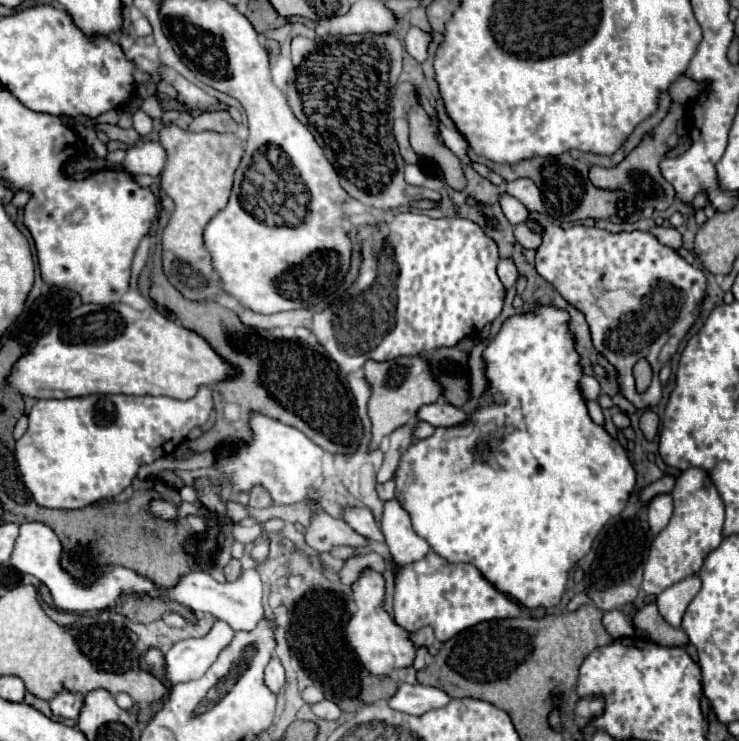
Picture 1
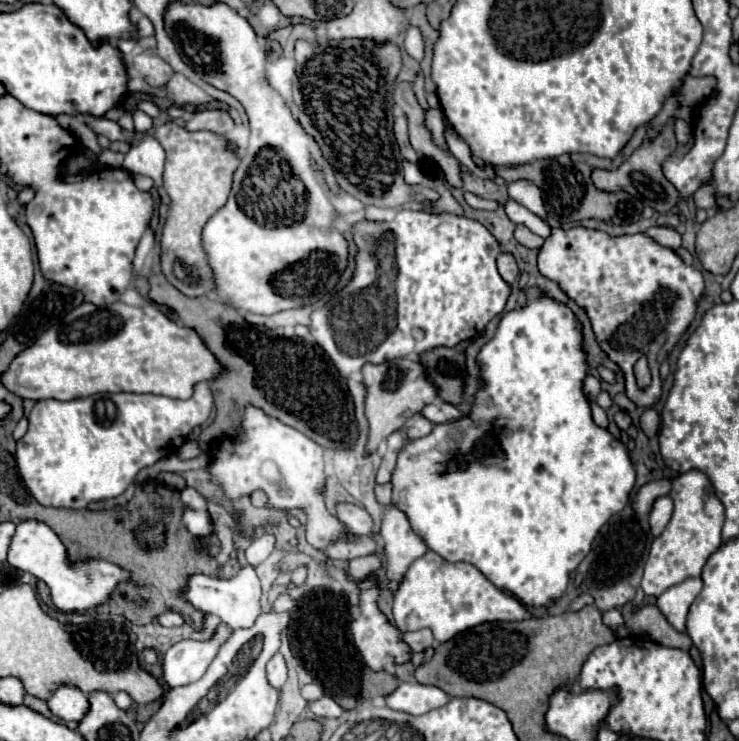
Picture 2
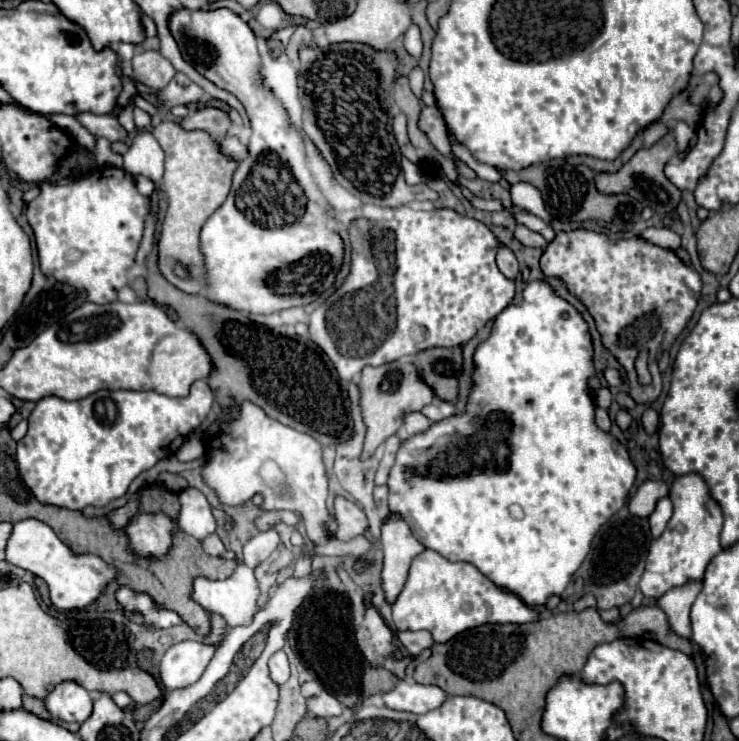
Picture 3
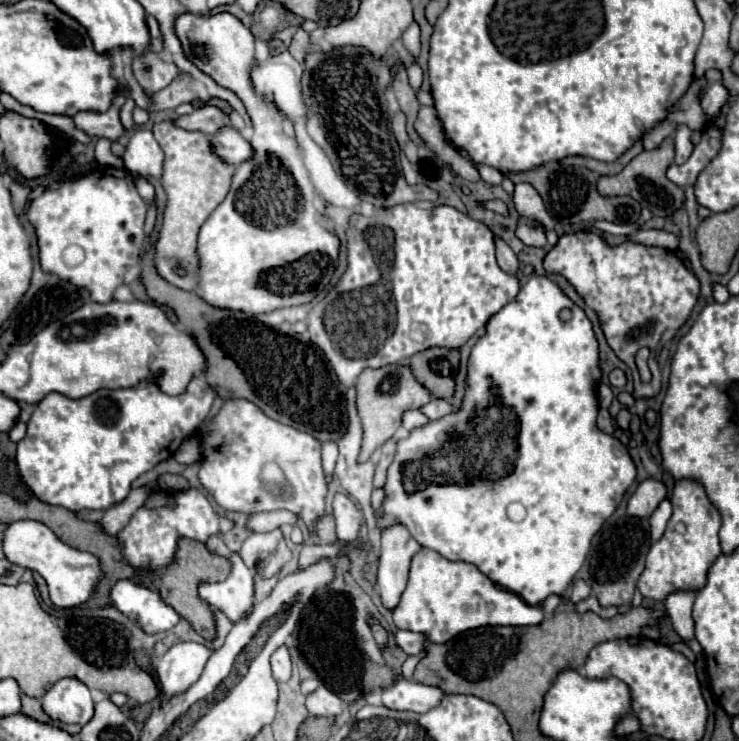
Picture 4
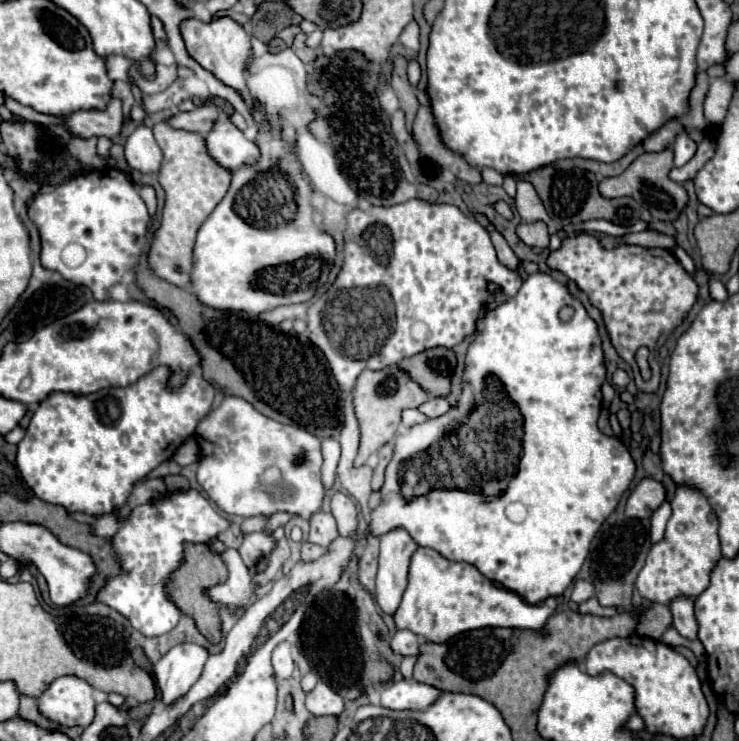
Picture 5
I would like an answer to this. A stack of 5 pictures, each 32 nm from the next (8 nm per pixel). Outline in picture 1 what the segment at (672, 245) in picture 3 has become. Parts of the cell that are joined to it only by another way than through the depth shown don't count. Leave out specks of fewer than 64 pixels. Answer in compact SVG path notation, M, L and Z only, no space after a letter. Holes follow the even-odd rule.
M656 226L656 228L652 228L652 230L648 230L652 236L656 236L658 238L658 242L660 244L664 244L664 246L670 246L670 248L674 248L674 250L678 250L680 246L682 246L682 236L680 236L680 232L676 230L676 228L664 228L664 226Z

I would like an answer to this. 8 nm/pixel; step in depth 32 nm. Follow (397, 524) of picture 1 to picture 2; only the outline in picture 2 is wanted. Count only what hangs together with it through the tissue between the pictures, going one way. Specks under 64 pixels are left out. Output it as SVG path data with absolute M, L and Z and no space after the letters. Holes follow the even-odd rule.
M388 506L386 516L382 520L382 544L384 544L384 556L386 556L386 578L388 578L388 590L394 594L404 580L404 574L408 566L420 558L428 546L418 538L412 528L408 518L396 510L394 506Z

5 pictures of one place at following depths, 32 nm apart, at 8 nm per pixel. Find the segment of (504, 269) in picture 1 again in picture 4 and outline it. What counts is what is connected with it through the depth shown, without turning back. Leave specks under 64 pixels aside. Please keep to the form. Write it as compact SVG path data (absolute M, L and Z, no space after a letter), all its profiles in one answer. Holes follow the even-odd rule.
M494 236L494 244L496 244L496 258L498 258L498 264L502 266L502 270L506 270L508 274L516 274L518 272L518 258L516 258L516 254L498 236Z

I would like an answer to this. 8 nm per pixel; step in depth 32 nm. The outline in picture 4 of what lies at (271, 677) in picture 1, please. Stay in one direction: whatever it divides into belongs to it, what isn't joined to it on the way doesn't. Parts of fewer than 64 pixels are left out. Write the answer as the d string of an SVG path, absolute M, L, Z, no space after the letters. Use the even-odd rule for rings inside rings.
M280 646L272 654L272 674L278 682L284 682L292 676L292 660L290 660L290 652L286 646Z

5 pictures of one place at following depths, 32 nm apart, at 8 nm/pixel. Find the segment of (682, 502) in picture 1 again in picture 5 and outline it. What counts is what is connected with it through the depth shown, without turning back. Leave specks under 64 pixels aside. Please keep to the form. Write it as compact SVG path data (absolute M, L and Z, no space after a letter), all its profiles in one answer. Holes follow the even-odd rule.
M678 486L676 496L670 504L672 516L668 520L664 540L652 546L646 558L646 566L636 578L636 588L642 598L666 606L670 606L672 600L680 596L696 600L708 588L710 574L716 562L722 558L718 542L718 518L708 500L692 488Z

